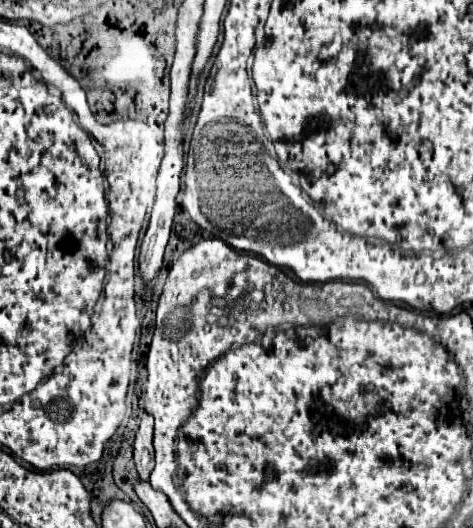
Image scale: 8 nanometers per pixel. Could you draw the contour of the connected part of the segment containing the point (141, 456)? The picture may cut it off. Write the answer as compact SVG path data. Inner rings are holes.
M146 414L138 432L136 432L136 438L134 438L134 462L136 462L138 476L142 480L148 480L150 470L154 466L152 432L154 432L154 418L150 414Z

